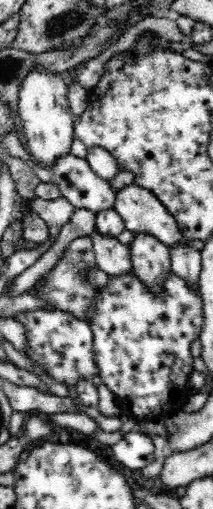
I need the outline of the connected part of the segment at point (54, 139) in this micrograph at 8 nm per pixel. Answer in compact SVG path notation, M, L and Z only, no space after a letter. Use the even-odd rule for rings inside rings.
M31 69L19 86L17 118L27 138L28 152L36 162L43 162L47 168L55 164L55 160L71 152L74 114L68 105L67 86L65 74L46 72L45 69Z

